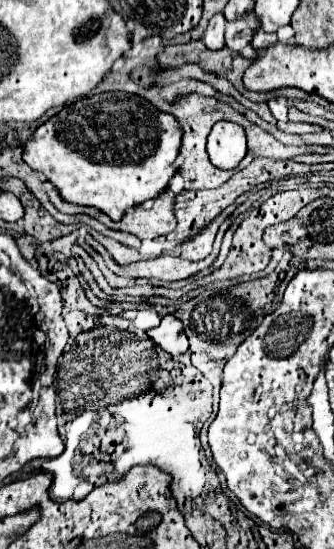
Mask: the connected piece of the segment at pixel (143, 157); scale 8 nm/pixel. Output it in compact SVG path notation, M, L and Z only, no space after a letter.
M102 93L66 105L62 111L42 123L24 145L22 159L34 171L44 173L64 201L96 207L112 221L120 221L128 207L140 205L146 199L154 199L166 189L168 181L176 173L172 163L178 157L180 139L182 129L178 121L172 115L158 111L146 99L126 93Z

